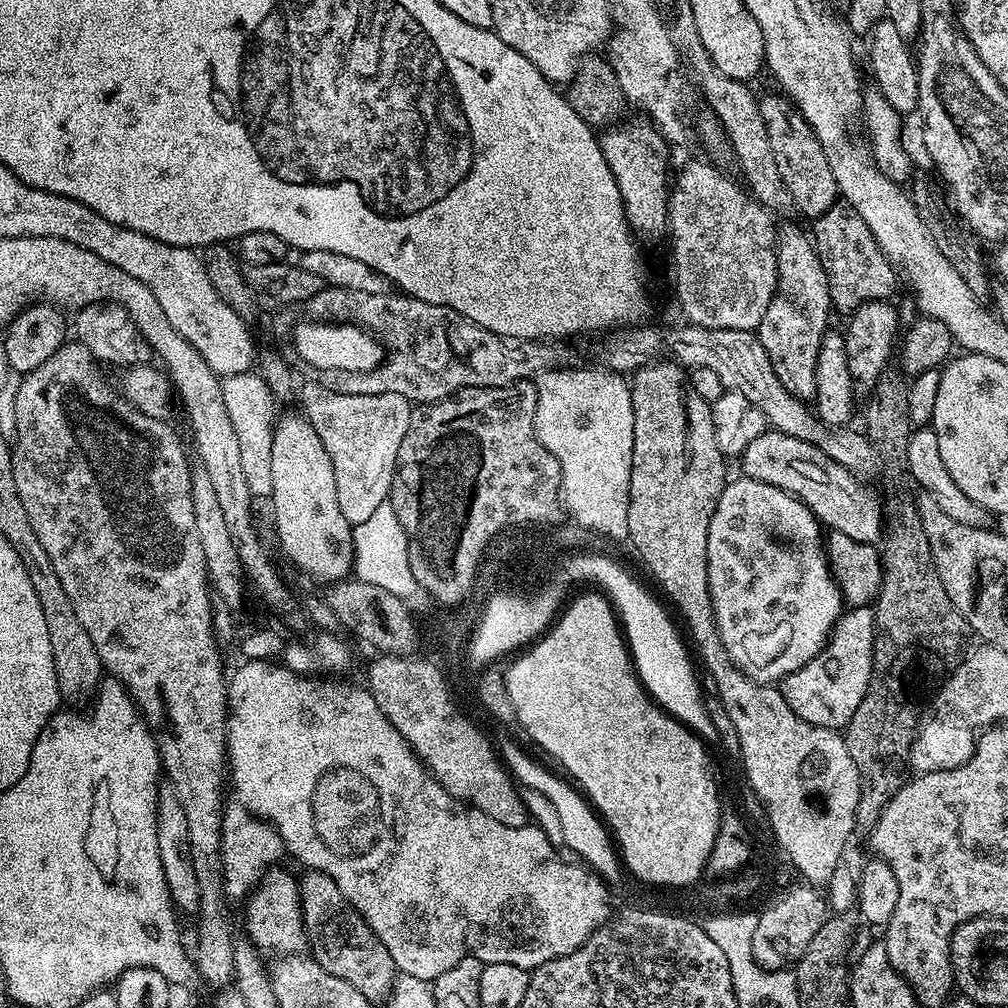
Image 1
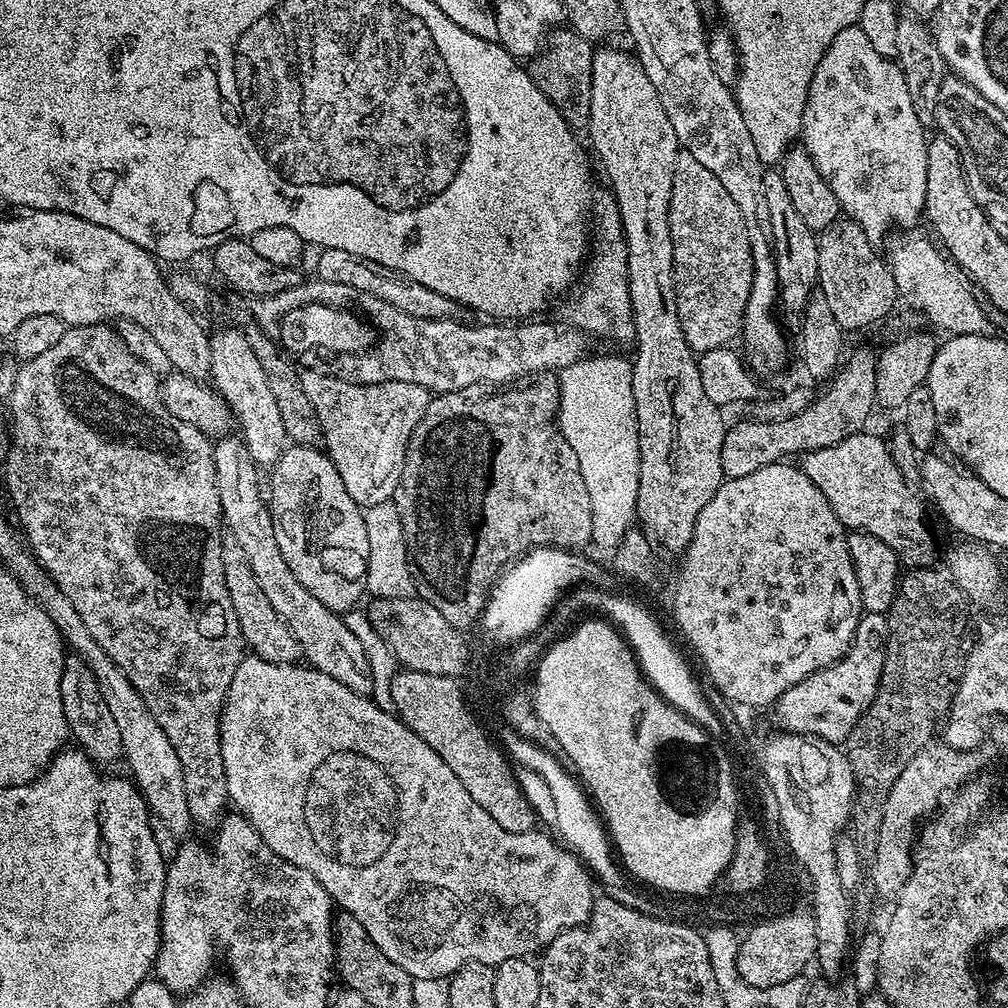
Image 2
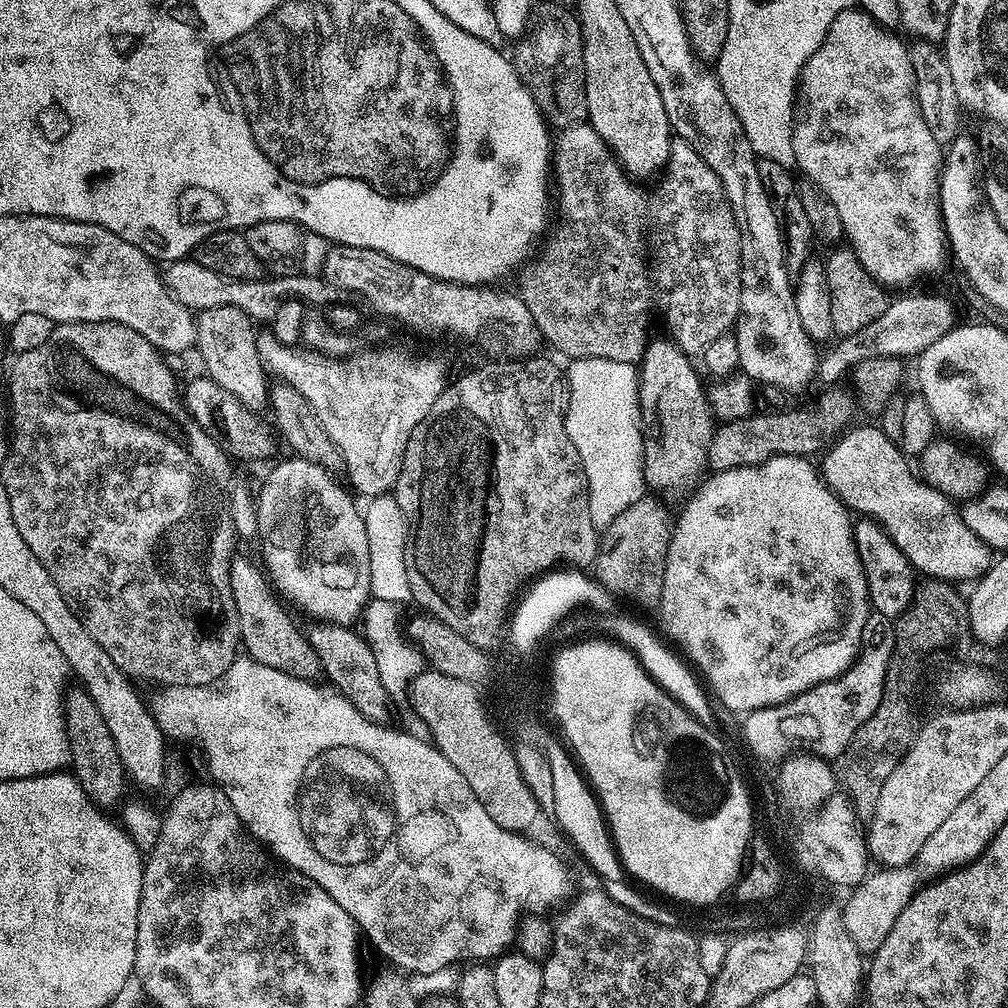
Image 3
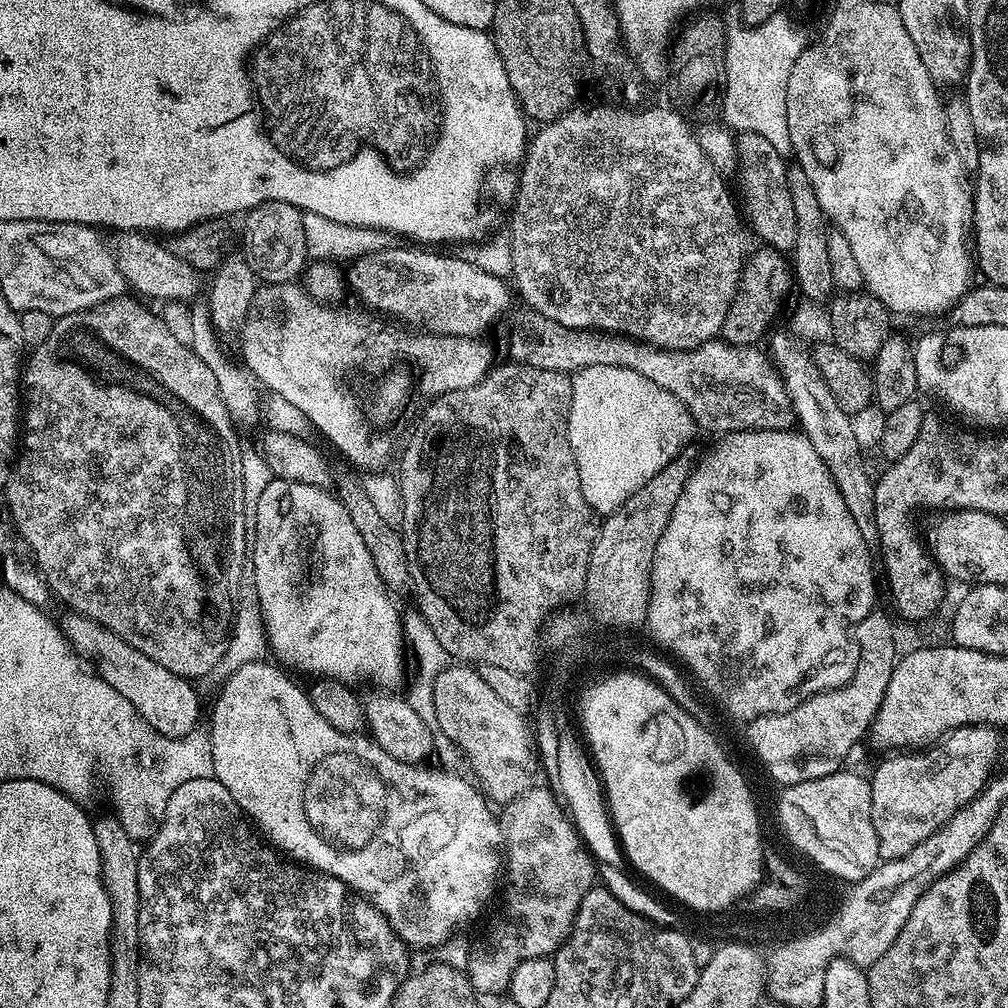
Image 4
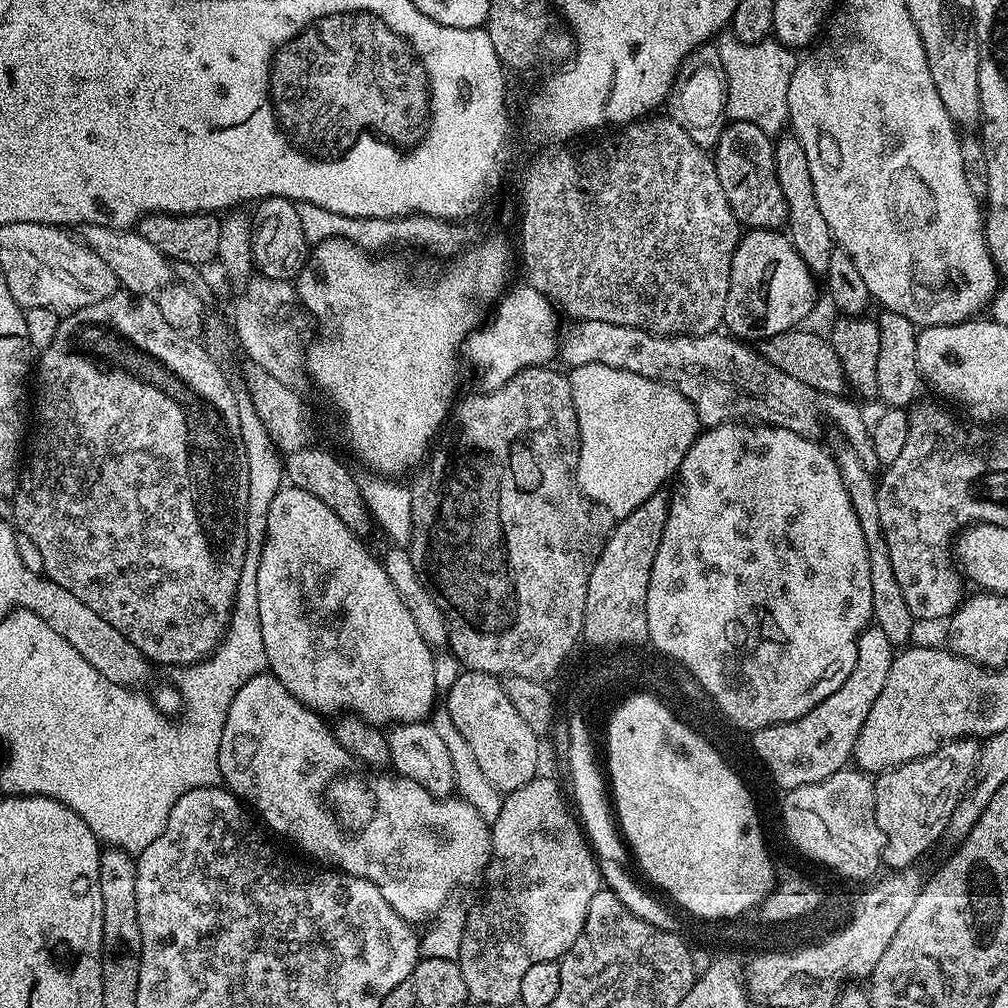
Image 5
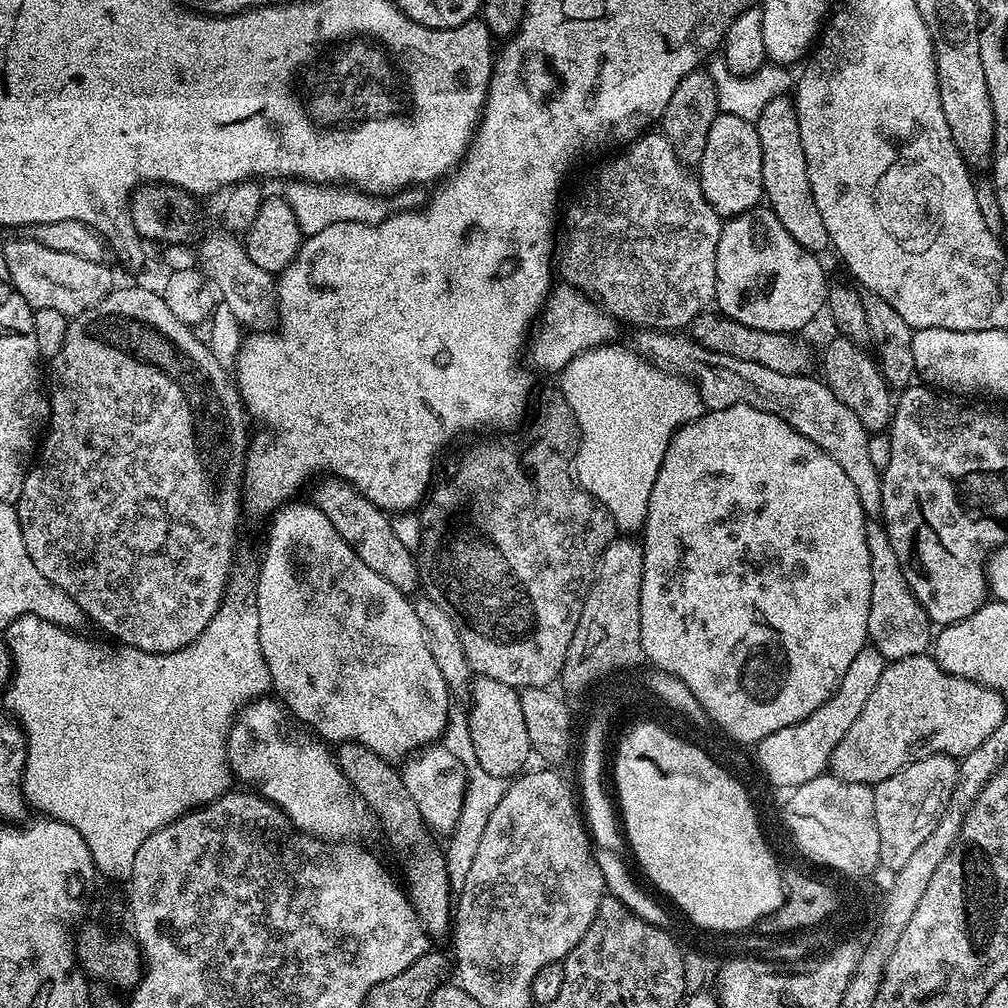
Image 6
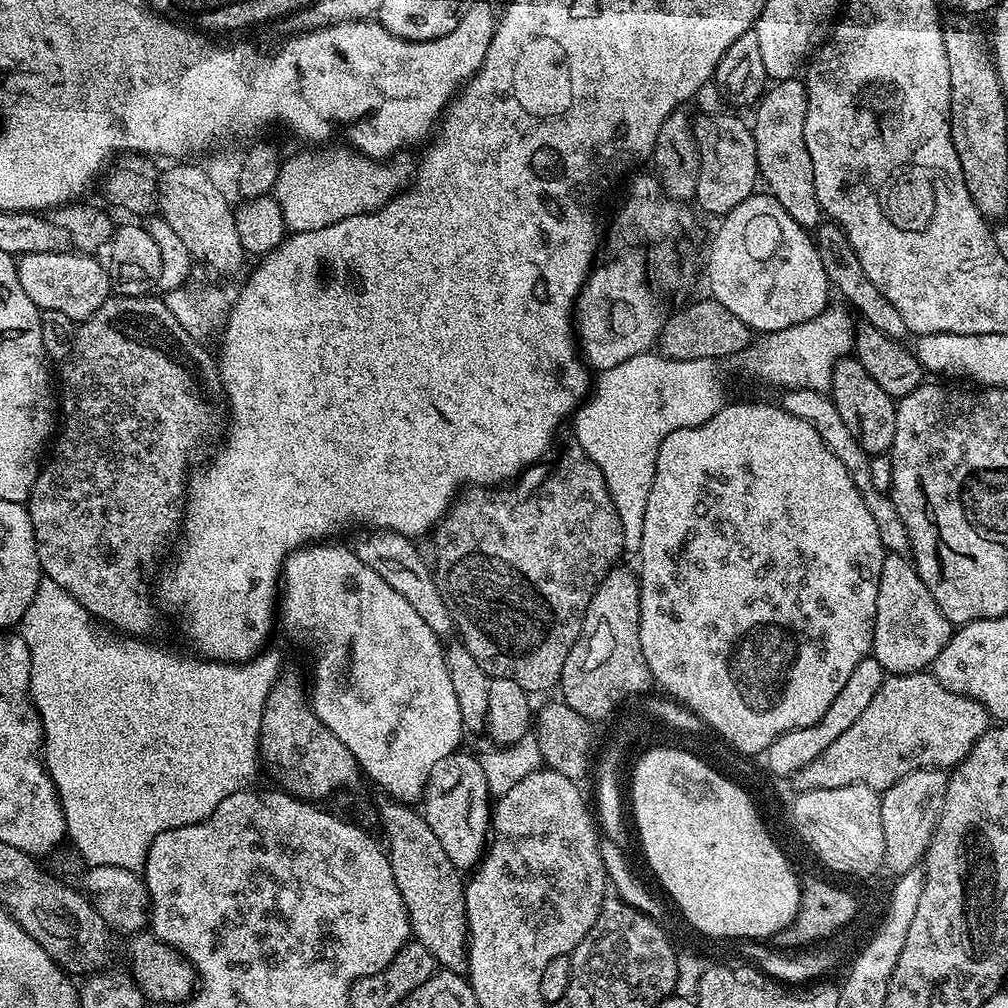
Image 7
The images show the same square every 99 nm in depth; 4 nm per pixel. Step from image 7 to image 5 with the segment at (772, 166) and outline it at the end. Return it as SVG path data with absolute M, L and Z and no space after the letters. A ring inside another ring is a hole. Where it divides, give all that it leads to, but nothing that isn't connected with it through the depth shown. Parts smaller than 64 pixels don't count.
M791 134L781 135L775 141L774 149L778 186L782 186L782 198L786 198L788 211L786 235L810 271L814 274L822 274L826 266L830 266L834 241L830 234L830 226L826 226L826 218L822 218L822 209L818 207L814 182L810 182L810 162L806 162L806 150L802 150L802 142L798 142L798 138Z

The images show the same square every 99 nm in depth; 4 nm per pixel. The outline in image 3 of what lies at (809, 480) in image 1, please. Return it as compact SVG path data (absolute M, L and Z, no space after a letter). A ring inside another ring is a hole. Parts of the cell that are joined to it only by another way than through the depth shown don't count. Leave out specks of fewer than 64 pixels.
M872 426L872 428L856 427L849 427L837 439L841 440L836 445L833 443L823 453L825 456L824 464L822 463L822 475L824 481L836 493L837 498L853 513L864 518L871 518L881 525L896 543L898 550L902 550L902 554L906 554L913 569L921 577L947 582L960 582L956 580L975 582L981 576L985 576L994 563L993 549L989 548L986 542L982 542L982 538L978 538L978 534L974 530L970 530L970 526L958 511L952 497L946 496L936 488L924 483L913 469L912 473L908 469L909 457L904 455L899 443L891 440L881 428L878 426Z

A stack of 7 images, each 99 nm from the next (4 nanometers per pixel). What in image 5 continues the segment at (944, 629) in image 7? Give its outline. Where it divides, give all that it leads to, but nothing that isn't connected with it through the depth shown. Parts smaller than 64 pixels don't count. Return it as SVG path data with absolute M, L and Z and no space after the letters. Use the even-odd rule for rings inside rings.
M840 446L840 449L834 452L834 459L846 486L846 494L850 494L850 506L854 506L854 514L858 514L858 522L866 538L867 554L870 559L872 615L875 627L880 628L894 646L905 645L912 637L916 619L906 606L906 600L902 596L901 587L898 586L897 576L890 562L889 546L885 535L882 534L882 522L878 518L877 479L874 476L872 478L871 469L865 467L852 448Z

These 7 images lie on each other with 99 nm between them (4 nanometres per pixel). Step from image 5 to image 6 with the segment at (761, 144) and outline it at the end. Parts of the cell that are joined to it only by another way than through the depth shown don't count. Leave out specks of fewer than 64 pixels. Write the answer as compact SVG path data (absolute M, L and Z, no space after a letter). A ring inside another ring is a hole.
M729 112L716 115L706 134L706 154L702 154L702 162L698 165L698 179L702 194L706 194L706 202L710 202L710 206L714 206L714 210L722 218L742 216L753 211L759 205L756 204L759 200L765 199L762 146L753 121L743 120Z

